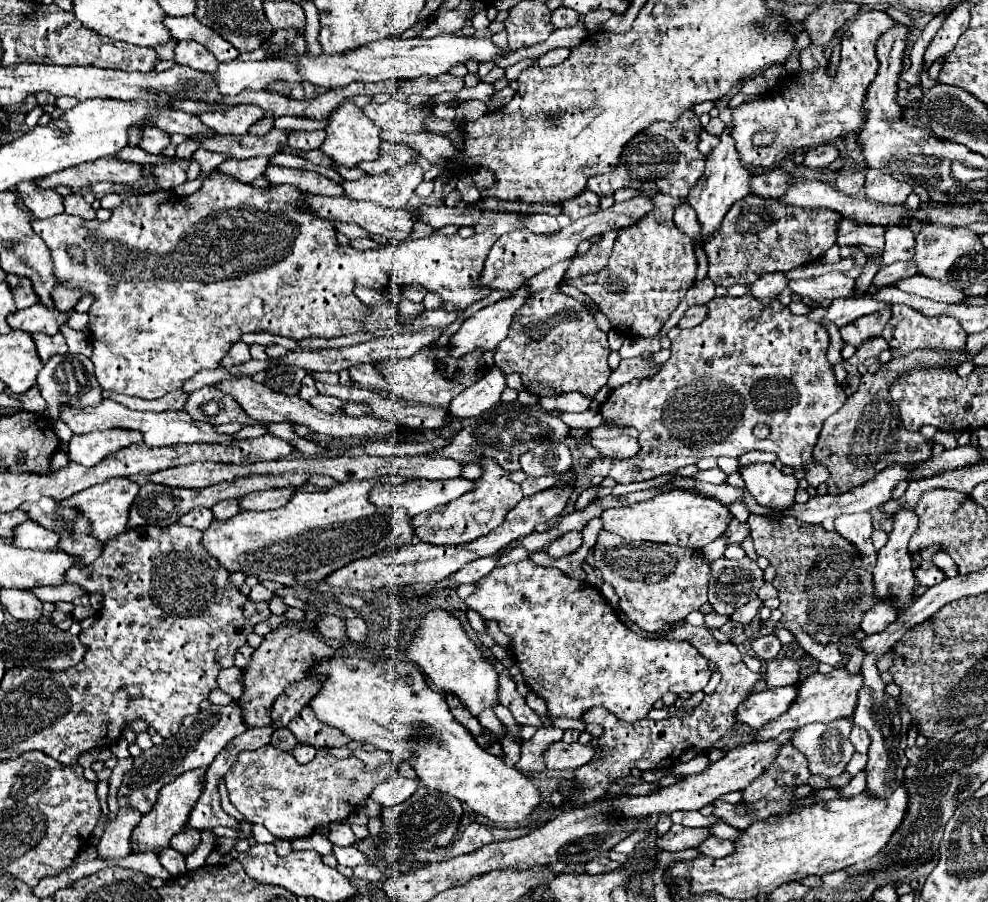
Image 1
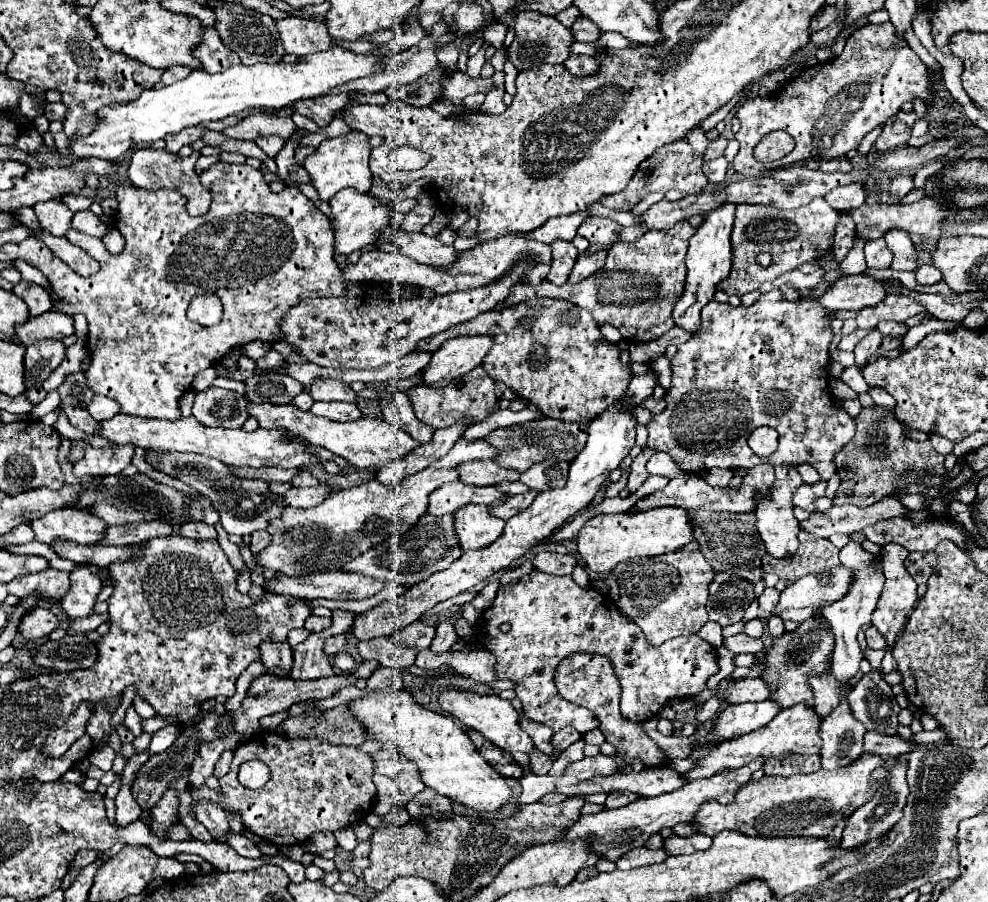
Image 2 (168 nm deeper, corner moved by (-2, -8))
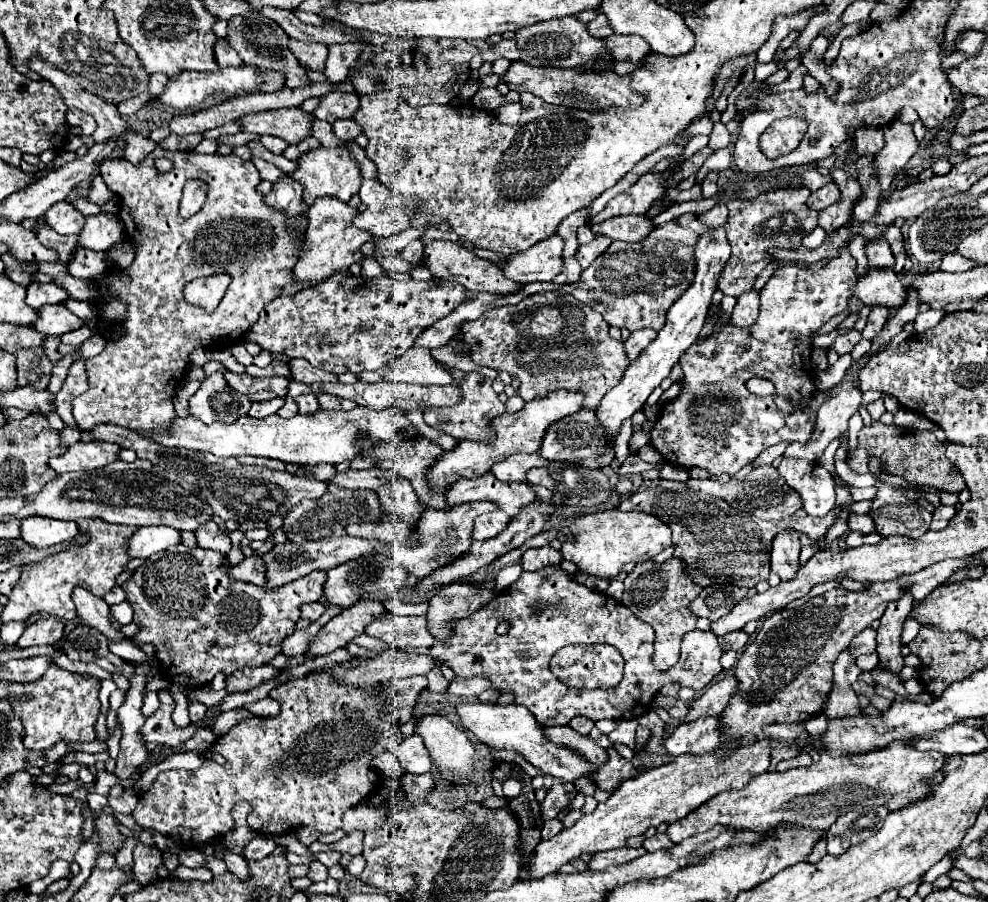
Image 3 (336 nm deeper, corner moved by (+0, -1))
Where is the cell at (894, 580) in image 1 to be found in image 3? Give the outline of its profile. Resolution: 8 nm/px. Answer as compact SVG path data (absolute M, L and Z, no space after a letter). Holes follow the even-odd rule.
M909 591L901 595L901 599L887 605L881 625L877 629L877 655L885 669L899 673L903 667L903 655L901 655L901 625L905 617L909 615L913 607L913 597L909 597Z

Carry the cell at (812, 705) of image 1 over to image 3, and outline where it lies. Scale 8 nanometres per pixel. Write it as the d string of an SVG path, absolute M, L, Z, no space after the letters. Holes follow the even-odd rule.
M769 723L769 727L765 727L763 739L753 739L753 735L745 735L745 739L741 739L741 743L733 747L733 751L725 751L721 759L717 759L713 751L705 755L679 755L667 765L649 769L635 779L623 781L605 803L597 805L593 815L583 815L573 827L563 829L547 841L541 841L535 847L529 863L519 869L517 881L541 879L543 875L557 873L565 863L581 857L583 853L595 855L599 851L621 849L627 845L629 837L643 835L649 827L659 827L661 823L671 823L685 817L689 811L697 809L719 791L741 789L751 775L759 775L769 769L769 743L797 743L801 735L807 735L803 723Z

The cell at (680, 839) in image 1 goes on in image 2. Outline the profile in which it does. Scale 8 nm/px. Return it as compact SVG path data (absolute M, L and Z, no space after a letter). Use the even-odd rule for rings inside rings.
M635 848L629 854L623 854L623 858L619 858L615 862L615 866L619 870L631 870L631 868L639 868L639 866L647 866L647 864L657 864L663 862L667 858L667 850L647 850L647 848Z

